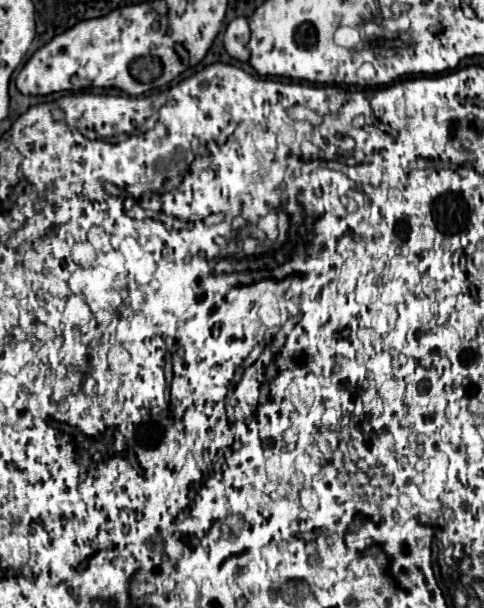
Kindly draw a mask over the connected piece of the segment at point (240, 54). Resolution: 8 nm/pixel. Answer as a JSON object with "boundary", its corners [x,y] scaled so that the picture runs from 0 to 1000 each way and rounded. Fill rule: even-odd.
{"boundary":[[[483,30],[463,56],[463,79],[467,86],[496,99],[496,102],[512,102],[517,99],[517,82],[512,82],[512,69],[517,69],[517,39],[508,30]]]}

